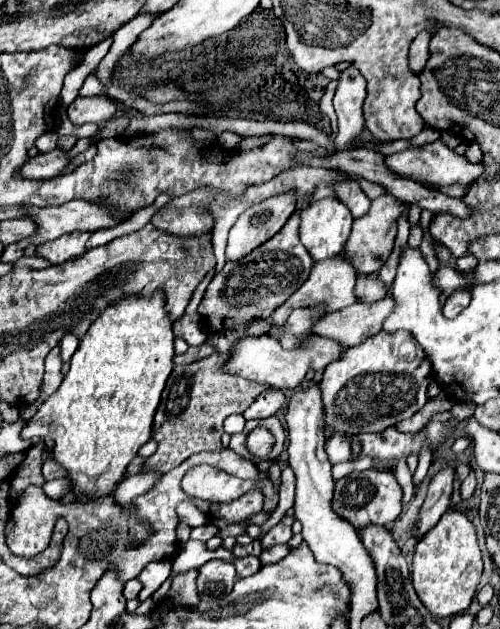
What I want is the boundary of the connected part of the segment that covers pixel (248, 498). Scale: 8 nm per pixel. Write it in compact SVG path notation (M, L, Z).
M255 487L231 503L213 505L205 501L205 513L209 513L209 509L218 509L218 517L226 519L230 524L236 524L249 519L255 513L261 513L263 503L265 503L265 495L259 487Z

